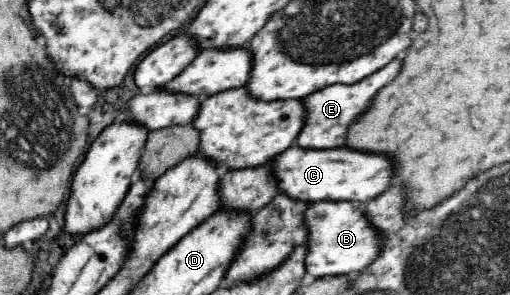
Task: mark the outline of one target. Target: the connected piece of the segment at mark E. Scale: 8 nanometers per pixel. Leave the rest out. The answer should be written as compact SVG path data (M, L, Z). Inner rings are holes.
M393 60L385 68L377 70L373 76L369 76L369 78L357 82L357 84L351 84L351 86L332 84L314 92L313 96L305 97L305 106L307 106L309 116L307 116L305 126L296 138L295 145L305 149L333 148L333 146L339 148L339 146L343 146L345 140L347 140L349 124L357 116L365 114L365 110L371 106L371 102L377 96L377 92L383 86L387 86L391 80L395 80L399 76L399 72L401 72L401 60Z

